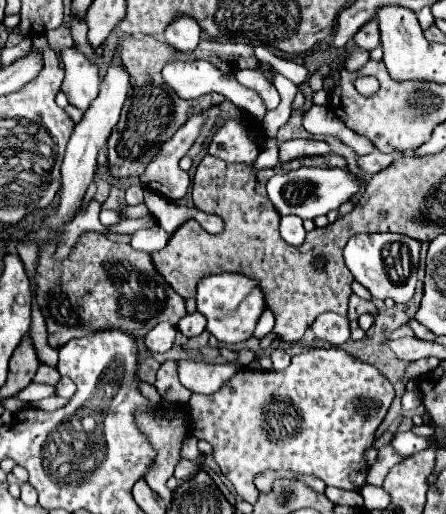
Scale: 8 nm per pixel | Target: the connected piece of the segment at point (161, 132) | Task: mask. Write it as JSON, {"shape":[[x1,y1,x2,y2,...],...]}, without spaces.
{"shape":[[151,35,141,37,125,37,119,41,119,57,123,61,123,67,131,75,131,89,127,95,127,101,121,111,121,119,115,125,107,147,109,147,109,173,113,177,139,177,143,169,151,163,151,157,159,153,161,145,169,141,169,137,175,135,175,131,185,125,185,121,201,113,203,109,217,105,223,101,221,95,203,95,193,101,183,101,175,95,171,87,165,85,161,77,161,69,167,65,167,61,183,61,179,59,179,53,169,47,163,41,157,41]]}

